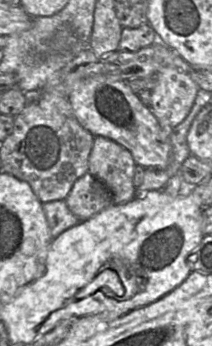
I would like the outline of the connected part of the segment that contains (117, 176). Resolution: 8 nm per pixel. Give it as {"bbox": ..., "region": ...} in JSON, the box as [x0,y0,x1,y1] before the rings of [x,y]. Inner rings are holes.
{"bbox":[88,137,135,204],"region":[[[94,137],[88,172],[110,191],[114,204],[123,204],[135,197],[135,167],[127,149],[105,137]]]}

